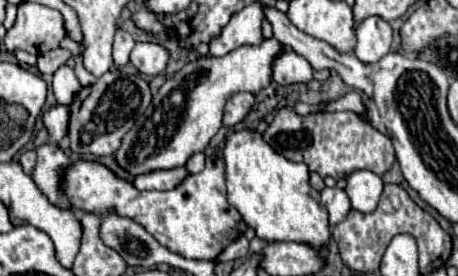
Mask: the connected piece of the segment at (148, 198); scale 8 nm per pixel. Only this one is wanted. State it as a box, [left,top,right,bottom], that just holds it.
[64,156,244,260]

